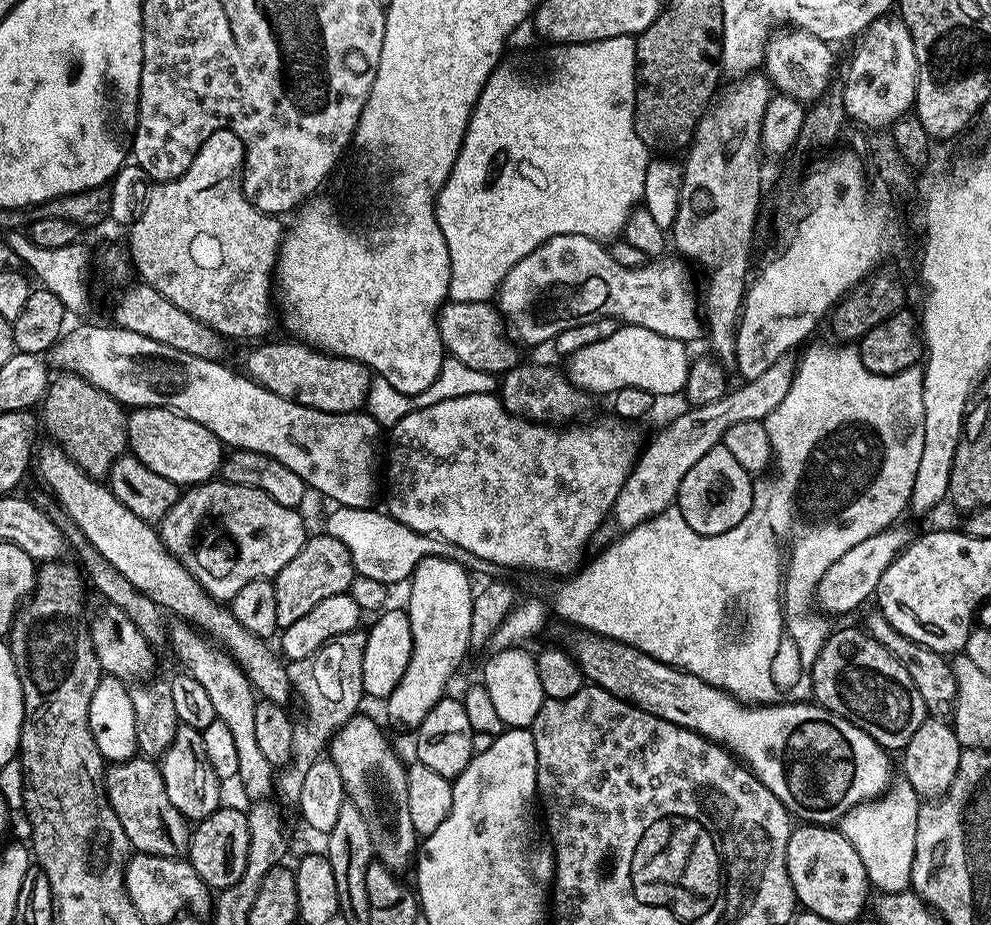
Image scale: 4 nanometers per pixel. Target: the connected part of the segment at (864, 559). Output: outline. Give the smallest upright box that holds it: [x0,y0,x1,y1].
[814,526,910,616]

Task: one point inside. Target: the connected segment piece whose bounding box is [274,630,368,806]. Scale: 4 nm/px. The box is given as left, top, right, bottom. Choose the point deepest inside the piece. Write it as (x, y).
(328, 683)

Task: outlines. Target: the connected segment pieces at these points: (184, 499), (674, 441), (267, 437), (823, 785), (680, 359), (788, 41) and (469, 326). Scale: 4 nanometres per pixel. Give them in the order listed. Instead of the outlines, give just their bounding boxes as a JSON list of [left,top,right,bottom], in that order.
[[158,478,306,602],[610,355,797,530],[50,324,382,509],[570,630,894,825],[566,324,692,398],[763,27,832,102],[436,300,522,377]]

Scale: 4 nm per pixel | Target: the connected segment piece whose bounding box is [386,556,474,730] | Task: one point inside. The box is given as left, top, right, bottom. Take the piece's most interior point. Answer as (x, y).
(440, 598)

